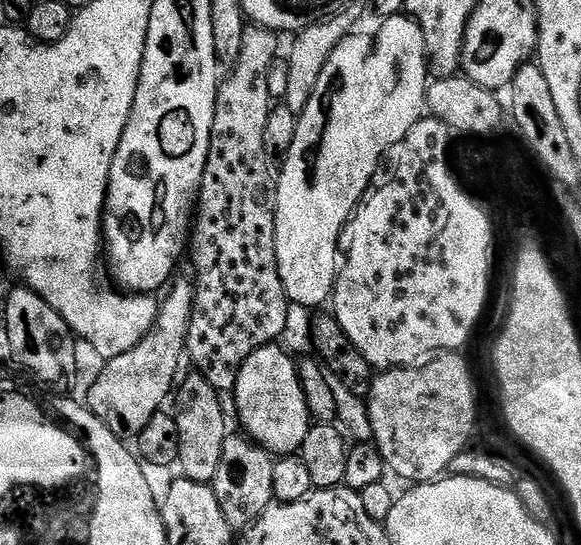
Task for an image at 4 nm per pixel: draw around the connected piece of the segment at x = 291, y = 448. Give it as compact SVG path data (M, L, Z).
M271 343L248 355L238 372L232 398L245 436L272 455L294 455L302 448L312 418L304 399L304 387L300 387L295 358L290 358L280 346Z

